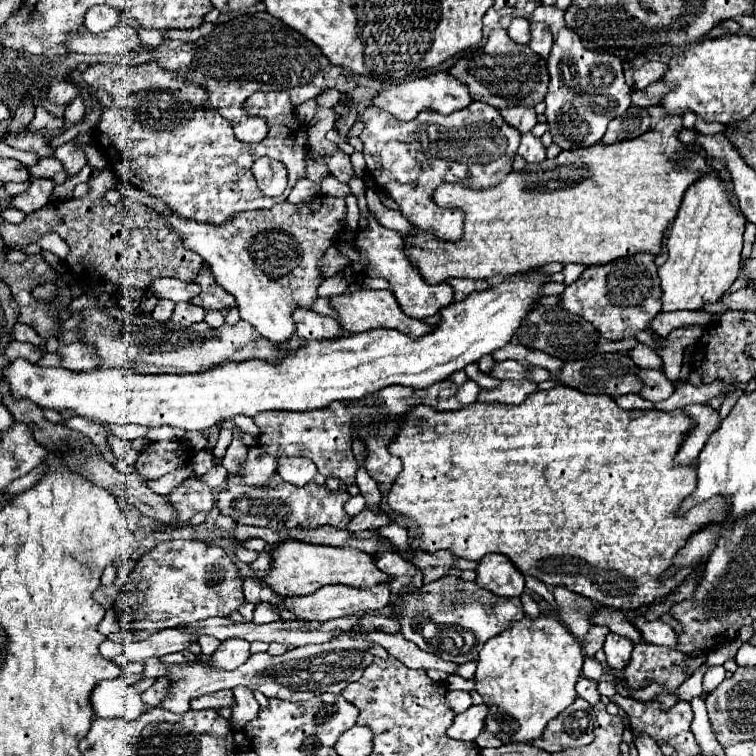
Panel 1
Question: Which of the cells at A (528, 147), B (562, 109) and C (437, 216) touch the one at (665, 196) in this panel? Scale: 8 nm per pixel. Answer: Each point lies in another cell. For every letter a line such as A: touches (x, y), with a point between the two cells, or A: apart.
A: touches (537, 163)
B: touches (581, 147)
C: touches (455, 208)

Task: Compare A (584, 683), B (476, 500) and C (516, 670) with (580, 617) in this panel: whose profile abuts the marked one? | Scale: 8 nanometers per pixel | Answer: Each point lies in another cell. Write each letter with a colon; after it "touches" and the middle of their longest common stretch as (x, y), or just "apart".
A: apart
B: touches (574, 592)
C: touches (567, 627)

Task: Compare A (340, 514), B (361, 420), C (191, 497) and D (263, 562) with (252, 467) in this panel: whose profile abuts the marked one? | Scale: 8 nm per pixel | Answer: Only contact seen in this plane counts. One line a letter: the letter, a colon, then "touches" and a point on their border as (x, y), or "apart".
A: touches (246, 483)
B: touches (266, 452)
C: apart
D: apart

